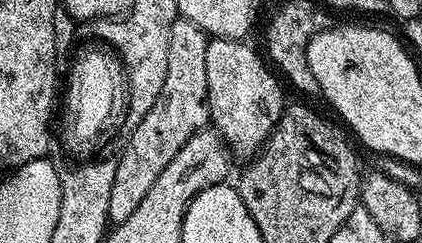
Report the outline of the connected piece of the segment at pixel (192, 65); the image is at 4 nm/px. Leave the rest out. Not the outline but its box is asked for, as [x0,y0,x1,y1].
[108,16,210,223]

